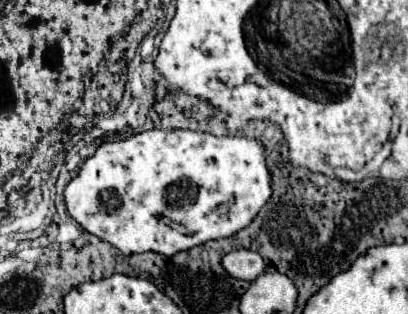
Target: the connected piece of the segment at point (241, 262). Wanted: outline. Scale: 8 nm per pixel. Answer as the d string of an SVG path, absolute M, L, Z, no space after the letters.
M232 251L222 259L222 263L232 277L244 281L254 281L264 273L264 261L256 255L256 251Z

